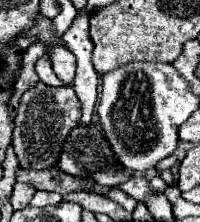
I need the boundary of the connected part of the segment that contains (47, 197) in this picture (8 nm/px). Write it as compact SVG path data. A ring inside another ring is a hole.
M38 190L36 196L32 198L32 204L30 204L30 206L56 206L56 204L60 204L60 202L62 202L62 196L60 196L60 194Z

